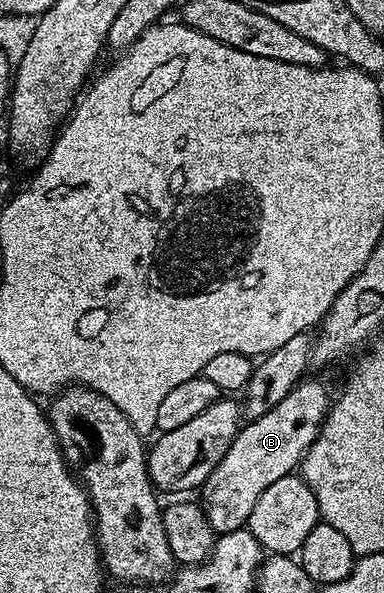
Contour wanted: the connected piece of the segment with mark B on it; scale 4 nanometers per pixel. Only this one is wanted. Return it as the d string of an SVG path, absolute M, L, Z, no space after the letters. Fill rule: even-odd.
M310 380L299 381L296 388L288 391L288 395L284 395L284 399L280 399L280 403L276 403L276 407L272 407L272 411L260 415L260 419L246 421L238 430L236 439L232 439L232 447L228 447L224 459L220 459L220 463L216 463L212 475L208 475L208 479L200 490L200 504L204 515L208 515L208 523L212 523L215 534L231 533L243 528L249 522L252 507L256 507L258 496L264 491L268 491L268 487L272 487L272 483L276 483L276 479L291 476L301 466L302 460L306 458L308 447L312 447L316 435L322 430L326 412L330 410L332 404L332 393L330 397L325 383Z

